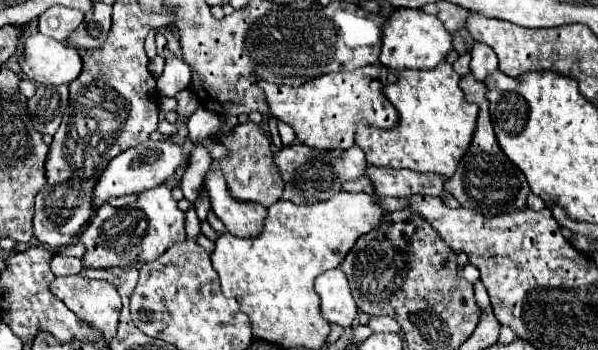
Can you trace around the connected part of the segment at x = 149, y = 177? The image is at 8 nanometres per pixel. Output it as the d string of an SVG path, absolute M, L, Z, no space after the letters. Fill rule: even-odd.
M146 140L146 142L138 144L136 148L128 148L122 154L118 154L110 162L110 166L102 172L98 184L94 186L92 206L100 208L110 198L128 196L128 194L140 194L140 192L146 192L150 188L156 188L168 176L172 176L176 172L176 168L180 164L184 164L184 162L186 160L184 160L184 154L182 154L182 146L176 146L170 140Z

